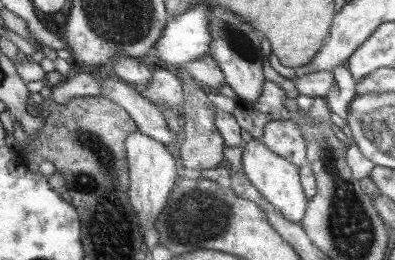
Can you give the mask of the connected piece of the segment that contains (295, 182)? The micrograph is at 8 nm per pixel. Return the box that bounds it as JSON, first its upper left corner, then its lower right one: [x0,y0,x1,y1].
[240,139,309,223]

